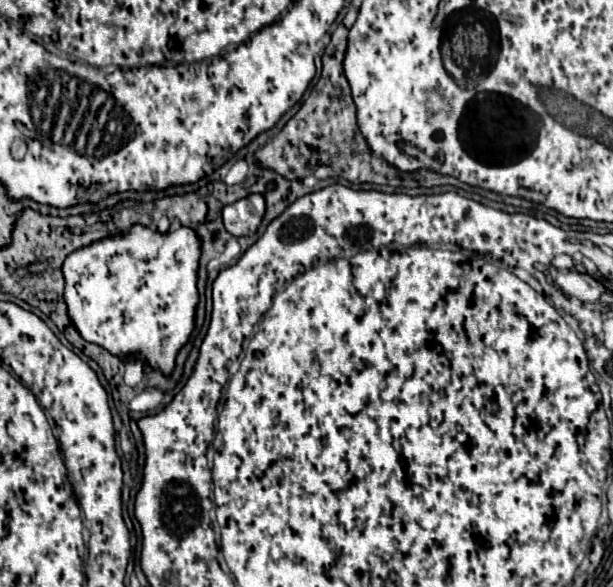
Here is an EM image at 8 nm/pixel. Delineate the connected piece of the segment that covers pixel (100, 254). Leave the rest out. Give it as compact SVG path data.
M144 224L130 226L128 232L106 236L84 248L74 250L62 264L64 274L64 302L68 316L78 334L118 358L142 360L152 370L170 376L176 366L176 354L188 342L198 308L198 262L200 238L194 228L180 226L174 232L158 232Z

